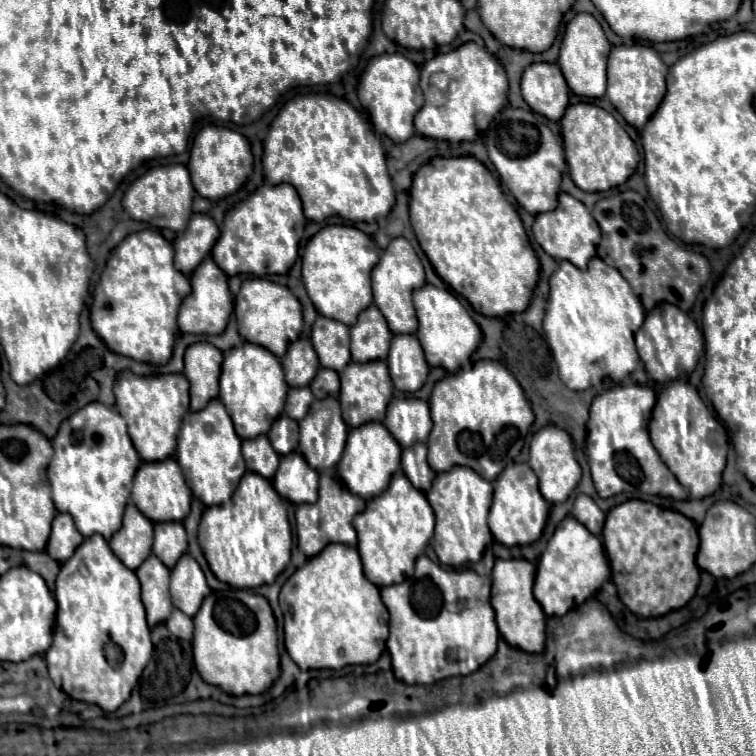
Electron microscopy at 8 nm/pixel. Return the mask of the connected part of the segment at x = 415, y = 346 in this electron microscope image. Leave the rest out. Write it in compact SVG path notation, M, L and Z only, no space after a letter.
M394 335L388 355L388 369L398 391L414 393L428 377L428 363L416 335Z

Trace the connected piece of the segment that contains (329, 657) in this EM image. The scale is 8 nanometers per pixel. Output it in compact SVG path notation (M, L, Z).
M328 545L324 551L306 561L280 591L284 609L284 641L290 657L302 669L342 669L346 665L372 665L386 649L388 615L384 619L384 603L380 589L362 575L362 561L354 547Z

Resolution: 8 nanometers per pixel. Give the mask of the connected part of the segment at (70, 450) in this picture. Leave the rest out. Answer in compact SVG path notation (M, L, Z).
M88 403L66 421L52 439L54 457L48 465L48 479L54 507L72 515L76 529L88 537L94 533L110 539L122 527L122 513L130 497L132 479L140 457L126 433L126 423L114 407Z

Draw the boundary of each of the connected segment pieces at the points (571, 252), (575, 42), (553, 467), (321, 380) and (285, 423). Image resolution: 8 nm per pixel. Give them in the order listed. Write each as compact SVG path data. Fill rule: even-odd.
M560 193L558 199L558 207L546 213L536 215L536 223L532 225L532 233L534 239L540 243L540 247L554 259L566 259L570 263L574 263L578 269L586 269L588 261L592 257L596 257L596 247L600 243L600 227L594 221L590 209L574 199L568 193Z
M578 13L568 25L560 47L558 65L564 73L564 79L568 83L568 89L582 97L598 99L606 93L606 61L610 55L612 45L608 43L602 25L588 13Z
M546 425L542 427L538 433L534 433L532 441L530 441L530 459L528 465L532 467L532 471L536 471L538 483L540 483L540 493L544 495L544 499L548 503L562 503L568 499L568 495L572 493L572 489L578 485L580 477L582 477L582 469L574 457L574 445L572 445L572 437L554 425Z
M320 369L316 379L310 383L310 391L316 395L316 399L326 399L326 397L338 397L340 391L340 377L336 371Z
M280 415L280 419L276 419L276 423L272 425L272 431L268 431L268 439L278 455L288 455L296 451L298 423L294 419L288 419L288 415Z

